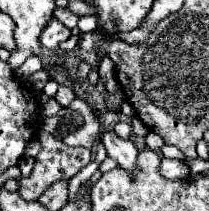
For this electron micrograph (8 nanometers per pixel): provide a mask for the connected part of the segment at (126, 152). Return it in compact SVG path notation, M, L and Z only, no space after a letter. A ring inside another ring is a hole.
M114 132L112 134L104 134L102 144L106 146L106 152L110 158L114 158L118 162L120 168L124 170L136 170L136 160L138 160L138 148L134 146L134 142L122 140L118 138Z

